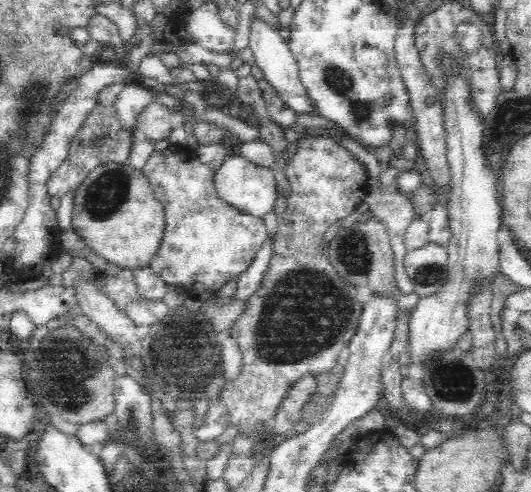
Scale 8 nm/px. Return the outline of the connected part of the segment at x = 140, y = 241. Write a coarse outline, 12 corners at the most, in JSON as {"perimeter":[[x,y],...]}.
{"perimeter":[[97,166],[72,230],[120,269],[150,266],[166,213],[143,169]]}

